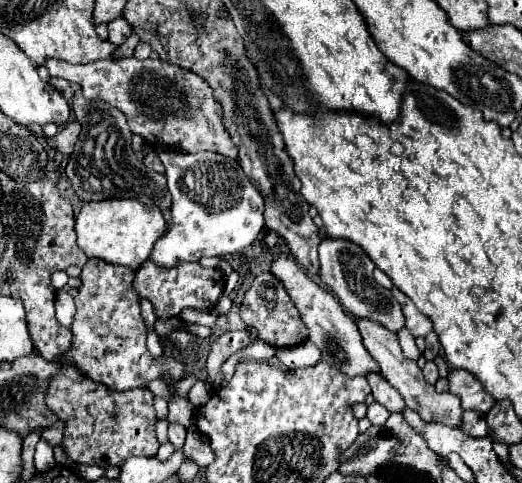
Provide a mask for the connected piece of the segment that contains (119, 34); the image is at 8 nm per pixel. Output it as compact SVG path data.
M123 16L121 18L115 18L113 22L109 22L107 28L109 28L109 42L115 44L115 46L121 46L123 40L133 32L131 26L129 26L129 22L123 20Z

